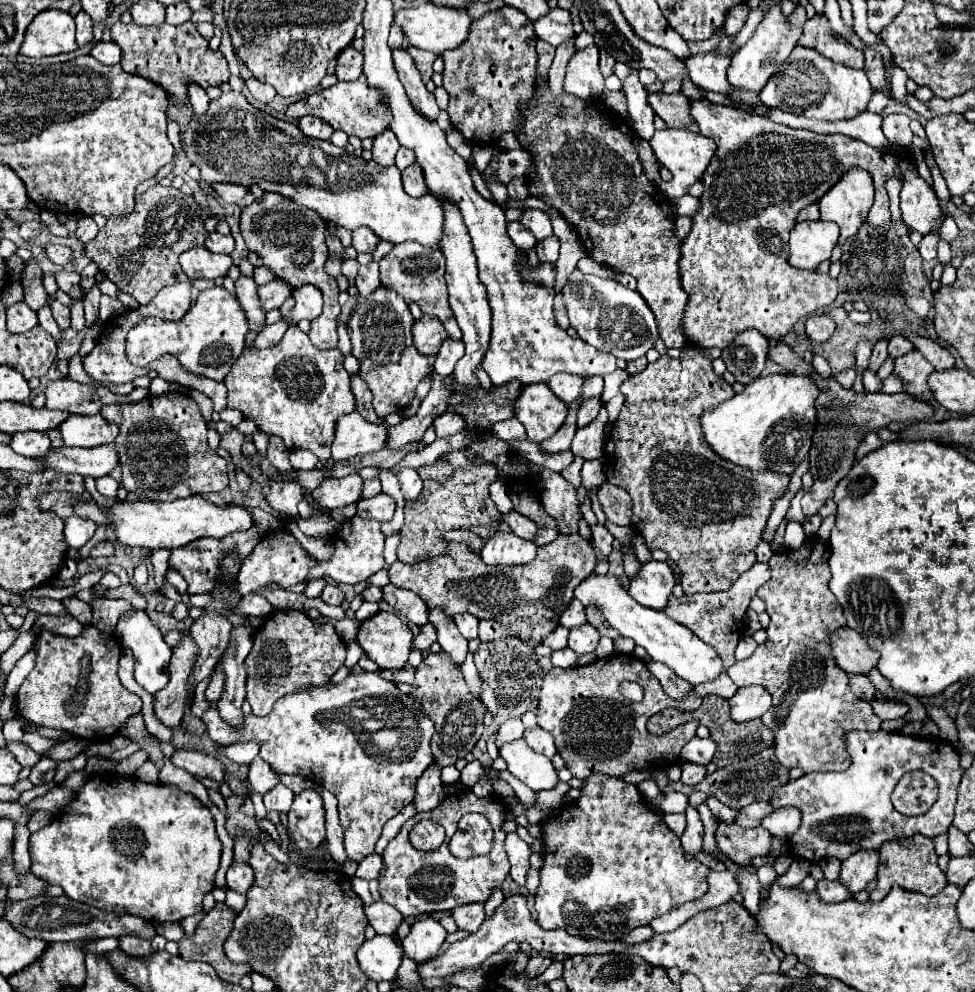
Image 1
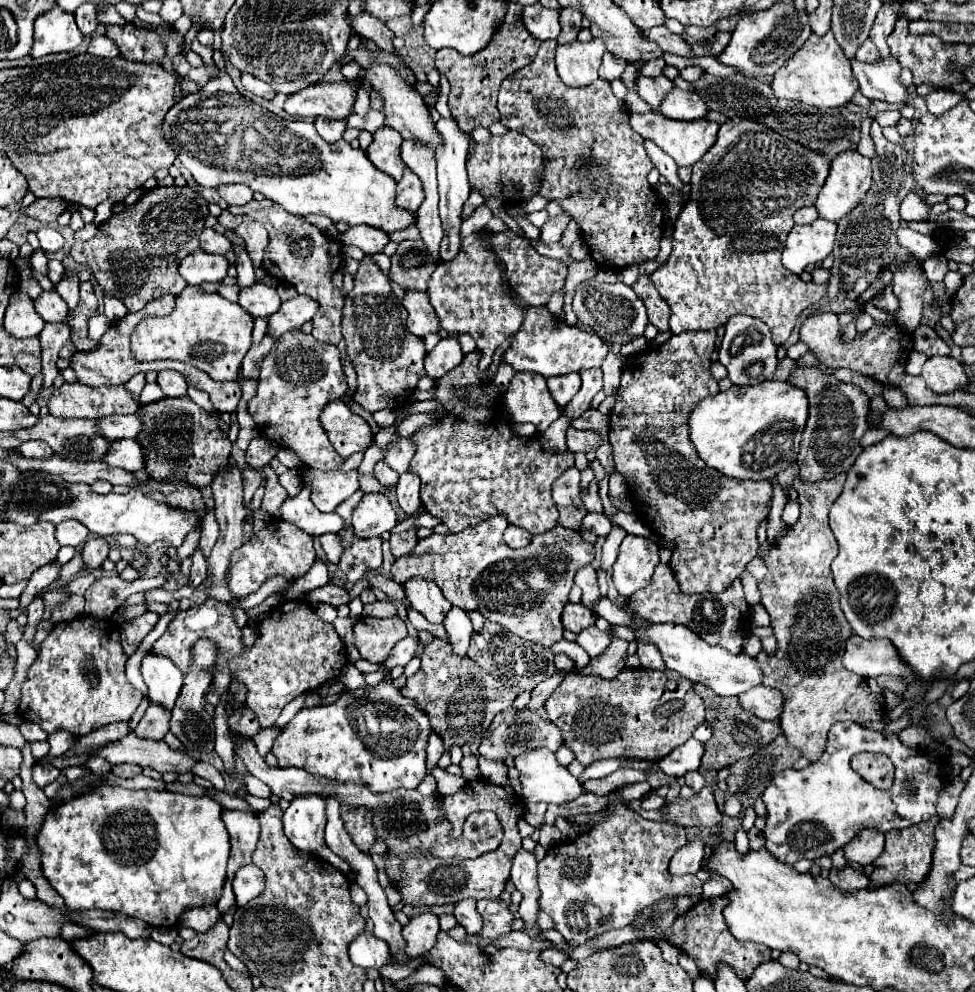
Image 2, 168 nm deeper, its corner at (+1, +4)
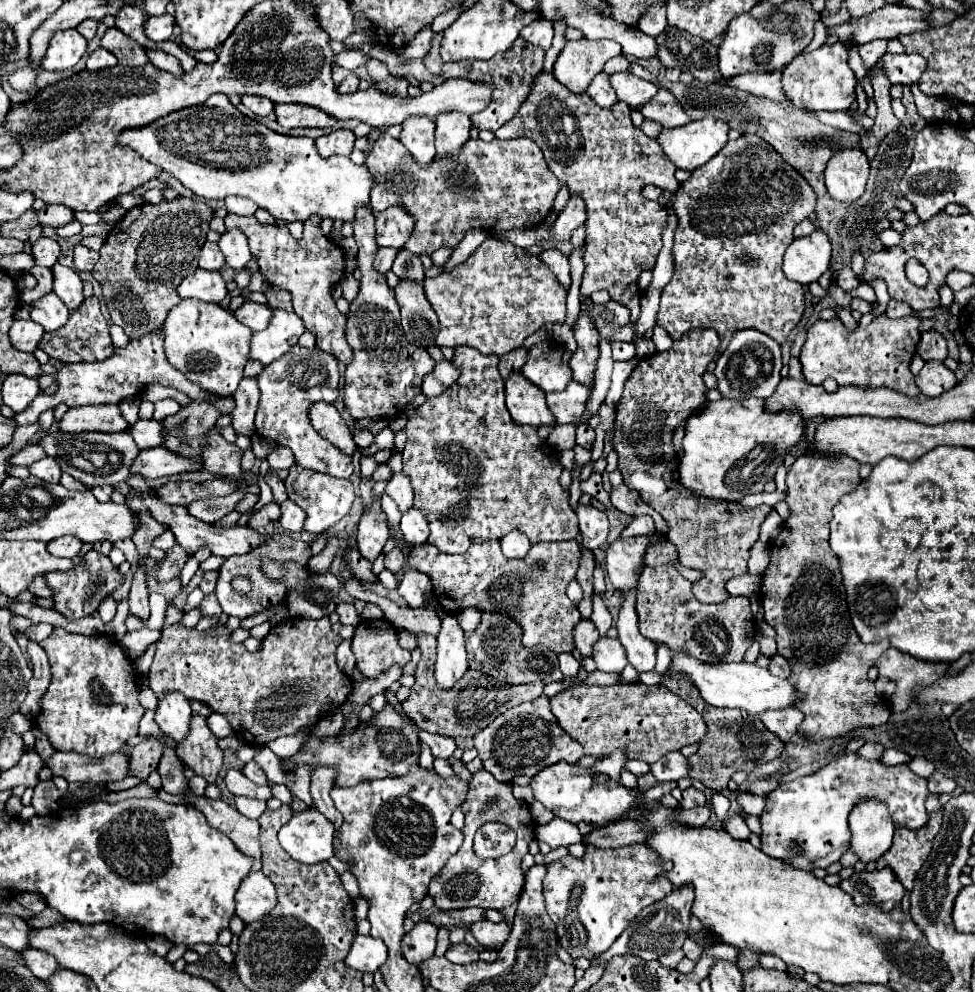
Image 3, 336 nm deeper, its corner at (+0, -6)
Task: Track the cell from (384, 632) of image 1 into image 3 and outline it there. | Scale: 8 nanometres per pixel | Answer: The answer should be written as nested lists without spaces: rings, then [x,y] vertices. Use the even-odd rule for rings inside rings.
[[[363,619],[353,635],[353,653],[357,671],[367,679],[381,675],[391,665],[405,667],[411,661],[411,653],[397,643],[397,631],[387,619]]]

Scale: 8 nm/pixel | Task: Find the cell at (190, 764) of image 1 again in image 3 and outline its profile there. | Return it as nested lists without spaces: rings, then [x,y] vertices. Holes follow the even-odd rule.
[[[55,751],[45,767],[51,769],[53,775],[67,779],[69,783],[111,783],[127,777],[127,761],[129,757],[117,751],[115,755],[107,755],[107,759],[83,759],[81,755],[67,755]]]

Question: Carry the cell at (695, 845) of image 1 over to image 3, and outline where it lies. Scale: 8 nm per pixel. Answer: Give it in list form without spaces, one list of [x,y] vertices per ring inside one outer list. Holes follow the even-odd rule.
[[[681,887],[679,891],[671,891],[665,899],[653,903],[651,907],[645,907],[633,921],[631,927],[627,927],[627,931],[623,931],[623,935],[613,943],[611,951],[607,951],[607,955],[601,955],[599,959],[593,959],[591,965],[597,963],[607,963],[611,957],[615,955],[637,955],[641,959],[653,961],[659,959],[661,955],[665,955],[667,951],[673,949],[681,949],[685,939],[687,939],[687,931],[689,931],[689,915],[691,915],[691,903],[693,903],[693,891],[691,887]]]

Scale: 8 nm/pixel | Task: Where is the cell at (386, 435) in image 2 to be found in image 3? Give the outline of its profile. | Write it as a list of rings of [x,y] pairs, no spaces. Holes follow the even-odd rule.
[[[395,473],[391,477],[391,481],[387,483],[387,495],[395,501],[395,505],[399,507],[401,513],[409,511],[413,507],[413,491],[411,491],[411,483],[407,477],[403,477],[401,473]]]

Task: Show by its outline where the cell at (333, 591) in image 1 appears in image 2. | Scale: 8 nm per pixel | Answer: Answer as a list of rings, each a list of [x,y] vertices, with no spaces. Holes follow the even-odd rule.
[[[328,583],[324,587],[318,587],[310,593],[306,593],[306,599],[314,605],[314,603],[328,603],[332,607],[338,607],[342,603],[350,603],[350,597],[348,597],[348,591],[340,585],[334,585],[334,583]]]

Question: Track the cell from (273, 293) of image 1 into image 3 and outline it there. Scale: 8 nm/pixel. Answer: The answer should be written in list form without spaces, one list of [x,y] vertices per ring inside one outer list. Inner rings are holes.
[[[245,301],[235,311],[235,317],[243,325],[247,325],[251,331],[263,331],[269,325],[269,321],[271,321],[271,309],[267,309],[265,305],[253,303],[253,301]]]

